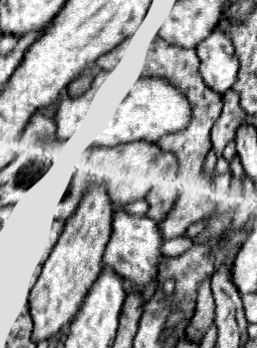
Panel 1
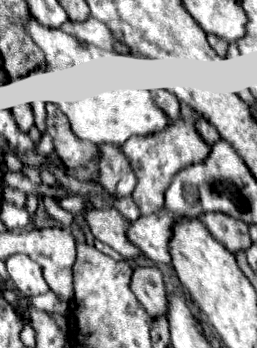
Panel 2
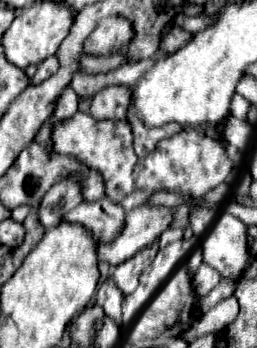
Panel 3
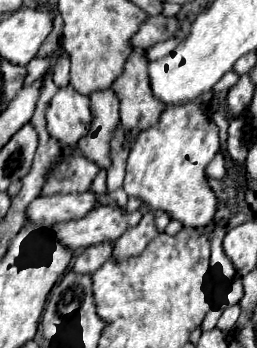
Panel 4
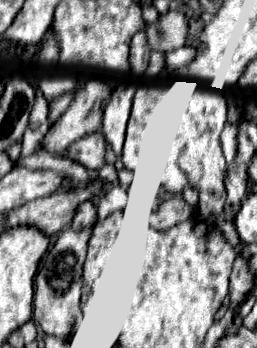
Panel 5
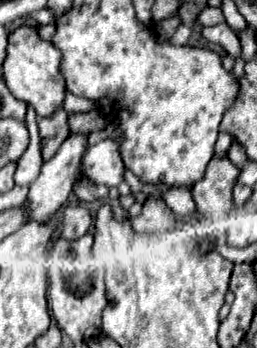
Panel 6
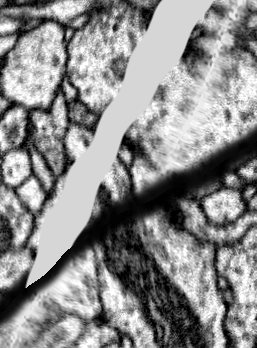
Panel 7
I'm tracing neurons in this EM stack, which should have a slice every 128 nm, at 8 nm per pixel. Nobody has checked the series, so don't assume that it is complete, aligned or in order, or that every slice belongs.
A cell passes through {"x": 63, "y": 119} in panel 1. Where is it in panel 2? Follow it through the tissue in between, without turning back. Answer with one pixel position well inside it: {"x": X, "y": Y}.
{"x": 103, "y": 111}

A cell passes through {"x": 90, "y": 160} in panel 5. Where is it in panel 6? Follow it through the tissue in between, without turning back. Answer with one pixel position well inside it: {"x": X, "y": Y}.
{"x": 104, "y": 165}

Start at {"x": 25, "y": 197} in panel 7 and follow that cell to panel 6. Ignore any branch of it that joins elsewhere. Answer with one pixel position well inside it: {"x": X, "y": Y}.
{"x": 29, "y": 168}

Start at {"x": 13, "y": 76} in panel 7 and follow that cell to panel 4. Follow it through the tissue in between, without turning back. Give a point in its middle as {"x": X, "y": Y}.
{"x": 69, "y": 115}

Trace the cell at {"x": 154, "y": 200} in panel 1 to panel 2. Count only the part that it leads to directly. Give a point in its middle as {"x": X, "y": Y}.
{"x": 111, "y": 171}

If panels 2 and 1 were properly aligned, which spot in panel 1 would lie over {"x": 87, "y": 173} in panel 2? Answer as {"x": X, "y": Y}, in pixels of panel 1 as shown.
{"x": 181, "y": 160}

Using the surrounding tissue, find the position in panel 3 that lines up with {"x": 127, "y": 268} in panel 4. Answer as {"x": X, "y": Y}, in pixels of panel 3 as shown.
{"x": 140, "y": 280}

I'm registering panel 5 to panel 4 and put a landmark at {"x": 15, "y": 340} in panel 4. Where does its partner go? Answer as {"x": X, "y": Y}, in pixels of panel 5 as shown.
{"x": 8, "y": 322}

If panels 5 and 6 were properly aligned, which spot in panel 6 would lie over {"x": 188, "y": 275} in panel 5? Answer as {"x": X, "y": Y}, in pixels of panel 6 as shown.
{"x": 179, "y": 281}

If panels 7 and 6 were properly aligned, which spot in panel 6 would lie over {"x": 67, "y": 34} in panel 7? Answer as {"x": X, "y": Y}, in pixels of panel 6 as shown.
{"x": 59, "y": 24}

